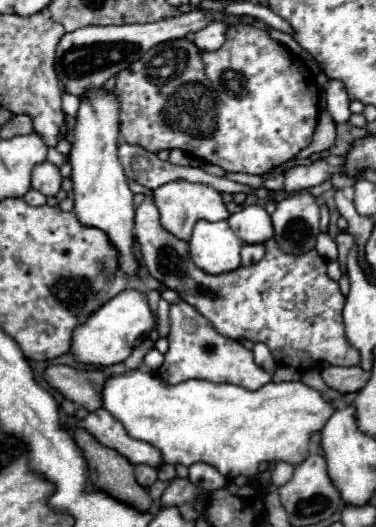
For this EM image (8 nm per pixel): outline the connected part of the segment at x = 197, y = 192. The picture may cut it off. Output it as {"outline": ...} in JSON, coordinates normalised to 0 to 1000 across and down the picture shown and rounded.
{"outline":[[[468,343],[468,347],[441,347],[431,355],[420,355],[404,366],[404,378],[426,400],[426,427],[457,442],[463,450],[484,454],[484,457],[505,457],[511,446],[511,431],[521,419],[548,416],[548,419],[590,419],[606,416],[612,404],[590,381],[590,370],[537,347],[500,347],[500,343]]]}

